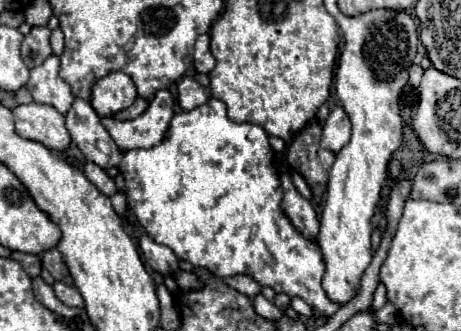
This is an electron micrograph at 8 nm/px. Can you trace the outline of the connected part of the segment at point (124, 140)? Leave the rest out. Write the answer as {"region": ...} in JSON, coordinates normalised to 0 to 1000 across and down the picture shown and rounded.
{"region":[[[343,272],[321,332],[291,363],[256,363],[234,344],[221,350],[221,375],[234,393],[239,417],[265,453],[286,447],[330,447],[338,441],[364,387],[369,356],[377,350],[377,296],[364,272]]]}

